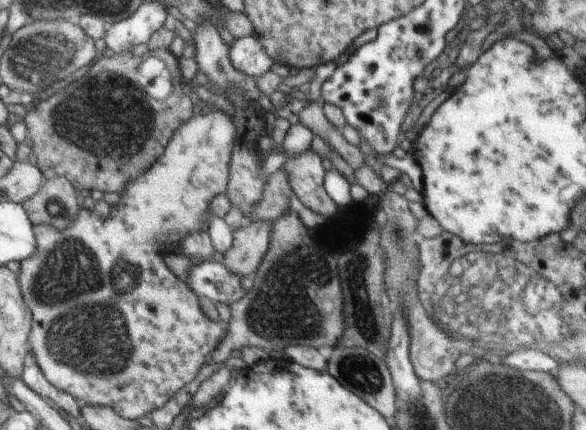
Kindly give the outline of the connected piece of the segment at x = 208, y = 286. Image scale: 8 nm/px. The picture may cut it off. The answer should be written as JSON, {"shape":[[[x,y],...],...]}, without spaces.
{"shape":[[[205,262],[187,270],[187,288],[197,297],[208,298],[212,302],[235,303],[245,296],[241,278],[231,272],[223,262]]]}

